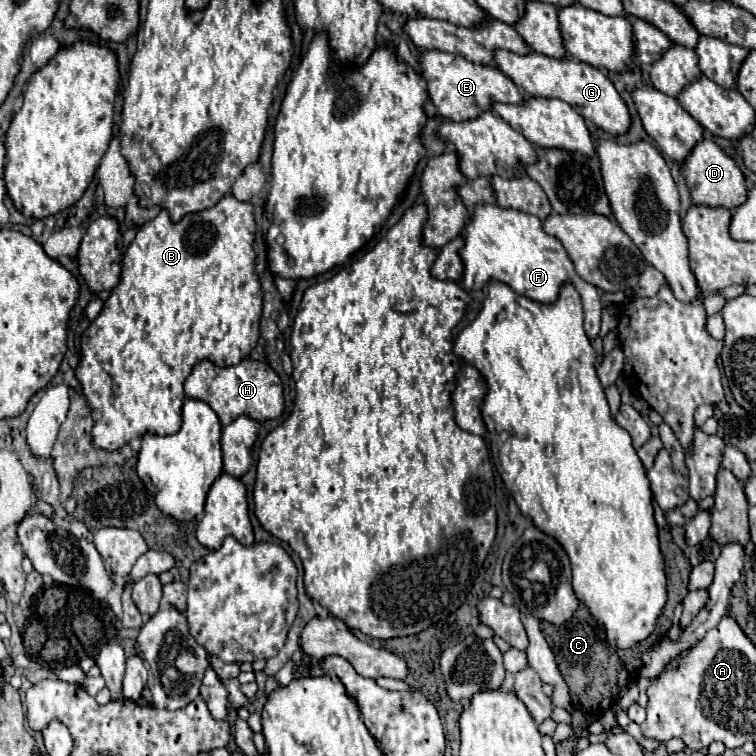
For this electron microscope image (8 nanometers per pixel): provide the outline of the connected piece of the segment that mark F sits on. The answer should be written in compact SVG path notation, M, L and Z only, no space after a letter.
M497 204L475 206L475 212L465 226L465 246L461 250L461 258L465 266L463 286L467 290L481 290L483 286L487 286L487 282L499 280L533 302L553 304L559 298L561 284L573 284L583 300L587 336L593 340L599 334L603 308L599 290L577 276L563 244L543 230L537 216L519 210L505 210Z

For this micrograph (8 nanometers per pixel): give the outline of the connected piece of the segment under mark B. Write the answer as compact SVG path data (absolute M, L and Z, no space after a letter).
M225 194L215 206L193 212L183 216L179 222L173 222L169 218L169 212L163 208L153 220L145 222L135 240L129 244L123 256L123 272L119 284L111 290L109 298L103 304L103 310L99 316L91 322L91 326L85 330L85 336L81 340L81 364L77 368L77 378L81 382L83 394L91 406L91 410L97 414L97 422L93 426L93 444L105 450L117 450L123 444L127 444L131 438L141 438L143 434L175 434L181 428L181 406L185 400L183 392L183 382L189 376L191 368L201 362L201 360L211 360L217 366L233 366L239 364L243 358L249 356L249 352L255 348L259 340L259 318L261 318L261 308L263 308L263 292L261 292L261 282L255 272L255 216L253 216L253 204L251 202L241 202L233 194Z

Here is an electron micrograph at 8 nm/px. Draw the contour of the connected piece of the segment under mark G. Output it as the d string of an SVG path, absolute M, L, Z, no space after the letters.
M497 50L495 66L507 74L527 96L535 98L559 98L571 104L585 120L593 122L597 128L605 130L611 136L623 136L631 128L631 114L627 110L625 100L615 90L613 82L607 78L605 72L579 62L575 58L555 60L537 52L529 56L517 56L507 50Z

